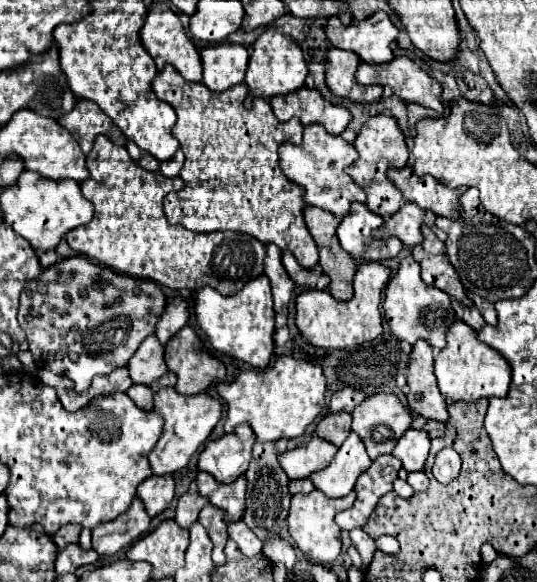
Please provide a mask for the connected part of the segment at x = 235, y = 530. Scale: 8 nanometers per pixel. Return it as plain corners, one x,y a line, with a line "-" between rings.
235,521
229,525
229,537
237,543
239,551
247,557
255,557
255,555
261,555
261,549
263,549
263,543
255,537
255,533
245,527
243,521

